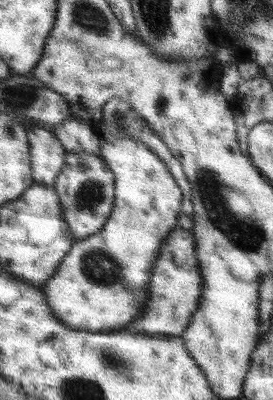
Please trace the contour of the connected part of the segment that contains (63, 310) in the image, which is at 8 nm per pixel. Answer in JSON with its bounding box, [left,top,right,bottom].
[38,130,183,332]

